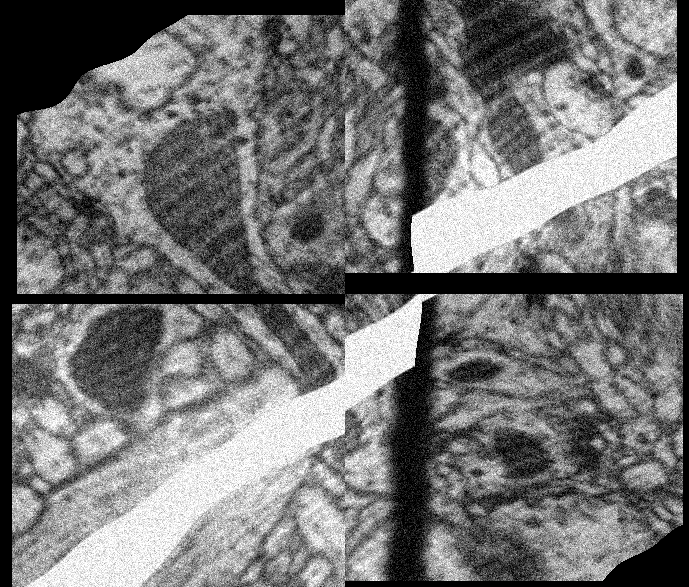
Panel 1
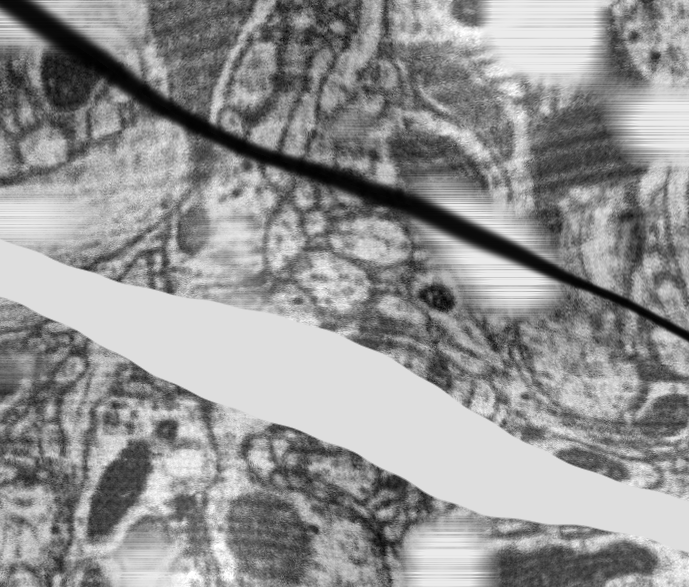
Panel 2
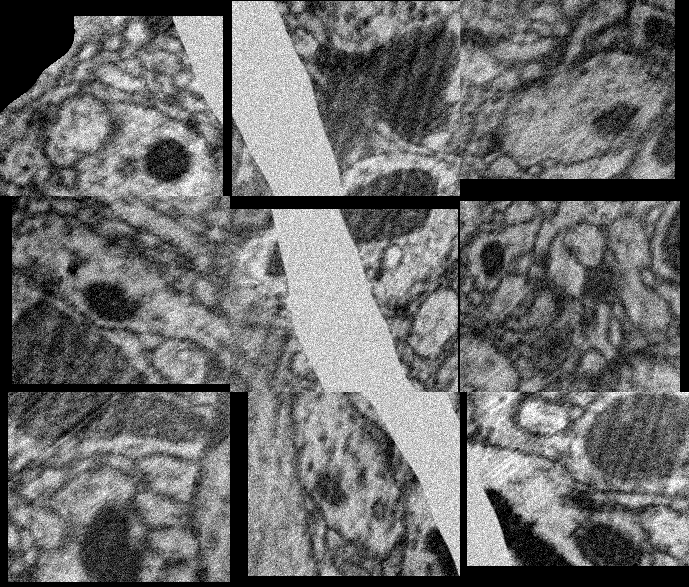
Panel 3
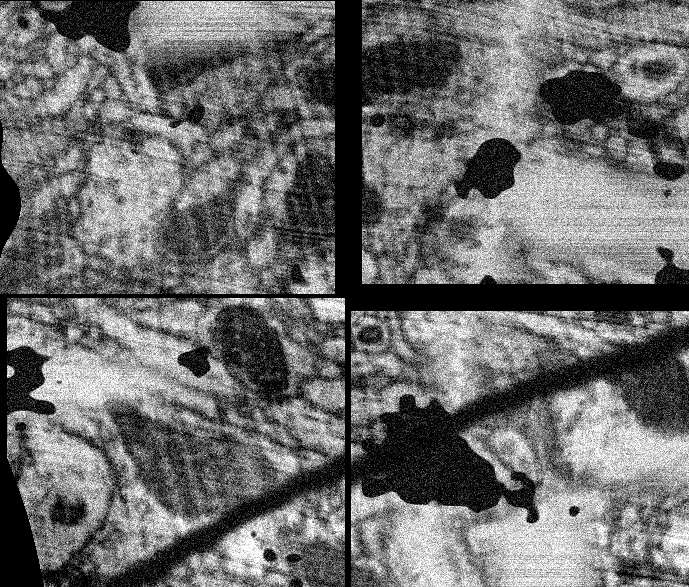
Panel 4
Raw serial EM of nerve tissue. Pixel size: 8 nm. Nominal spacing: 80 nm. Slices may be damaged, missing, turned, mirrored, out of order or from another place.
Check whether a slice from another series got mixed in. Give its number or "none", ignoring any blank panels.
none

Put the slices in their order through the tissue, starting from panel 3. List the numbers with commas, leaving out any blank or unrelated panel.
3, 2, 1, 4

